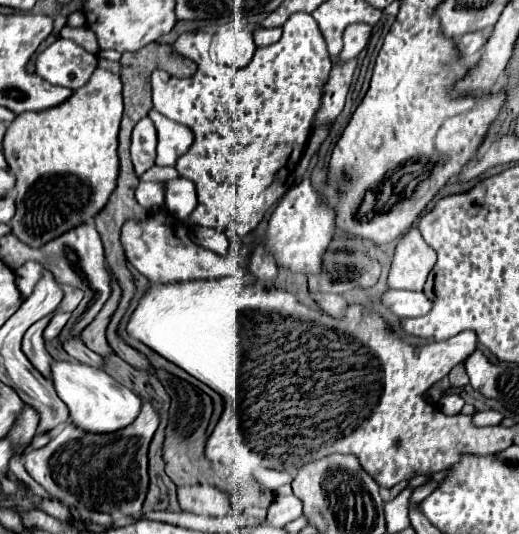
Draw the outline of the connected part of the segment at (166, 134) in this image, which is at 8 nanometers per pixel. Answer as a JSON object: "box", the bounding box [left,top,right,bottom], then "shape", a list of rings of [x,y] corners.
{"box":[149,110,193,166],"shape":[[[151,110],[149,118],[153,120],[157,134],[159,134],[155,164],[157,166],[175,166],[177,158],[183,156],[193,142],[191,130],[183,124],[171,122],[163,114],[157,114],[157,110]]]}

